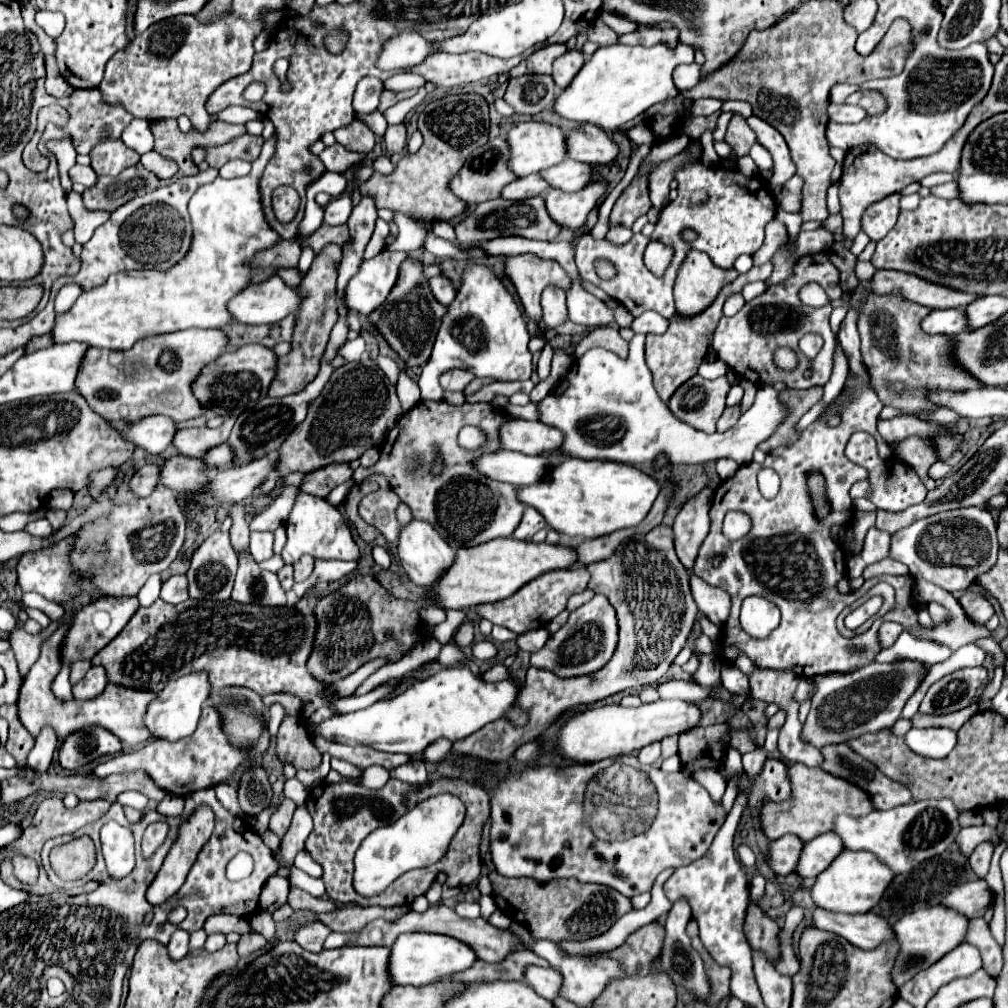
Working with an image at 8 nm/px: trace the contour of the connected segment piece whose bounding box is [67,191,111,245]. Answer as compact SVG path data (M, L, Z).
M71 191L71 193L67 195L67 203L69 203L69 213L71 213L73 221L75 221L75 241L81 243L81 245L87 243L87 241L91 239L93 231L95 231L101 223L105 223L105 221L109 219L109 215L111 215L111 213L107 213L107 211L87 211L87 209L83 207L81 195L75 193L75 191Z

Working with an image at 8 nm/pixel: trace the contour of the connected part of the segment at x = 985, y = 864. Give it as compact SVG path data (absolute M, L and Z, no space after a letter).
M981 843L975 853L969 857L969 863L971 863L971 869L975 871L977 877L985 877L987 871L989 871L989 863L991 863L991 857L993 857L993 845L991 843Z

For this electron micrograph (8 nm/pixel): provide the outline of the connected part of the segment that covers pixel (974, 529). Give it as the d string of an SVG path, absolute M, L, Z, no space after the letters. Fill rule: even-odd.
M973 505L919 519L891 535L889 557L905 563L913 579L931 581L949 593L963 591L995 565L993 513L983 505Z

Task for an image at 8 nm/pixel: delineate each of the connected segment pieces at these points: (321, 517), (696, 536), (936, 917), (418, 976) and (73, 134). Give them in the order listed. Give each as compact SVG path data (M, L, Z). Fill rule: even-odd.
M297 493L293 509L289 513L289 519L285 523L287 529L287 543L283 547L283 561L287 565L293 565L301 555L309 553L315 559L343 559L343 561L357 561L359 549L351 537L349 525L345 525L343 515L337 511L337 507L329 505L321 497L313 497L307 493Z
M707 487L701 493L697 493L695 497L691 497L679 511L675 525L673 525L677 557L689 571L695 563L701 541L709 533L711 497L713 497L713 491Z
M943 905L937 907L927 907L927 909L917 909L911 911L907 915L903 915L895 925L893 925L893 933L895 939L899 943L899 953L895 959L895 967L891 971L891 981L893 985L899 989L901 985L905 985L909 979L913 979L919 971L931 967L933 963L937 963L945 953L953 951L959 943L963 943L965 939L965 931L967 931L969 919L965 919L961 913L955 913L951 909L945 909Z
M403 933L391 947L387 973L391 985L427 985L439 979L451 977L457 971L471 967L475 961L475 953L471 947L455 941L447 935L433 935L433 933Z
M98 88L95 89L75 89L67 99L65 103L59 103L67 109L69 113L69 121L67 125L63 127L55 127L55 125L49 125L45 131L43 131L43 137L71 137L73 139L73 145L77 149L77 153L89 153L99 139L119 139L121 137L121 131L133 121L133 115L121 107L121 105L115 105L115 107L109 107L102 99L102 94ZM79 118L83 119L83 130L85 131L85 137L79 137Z

